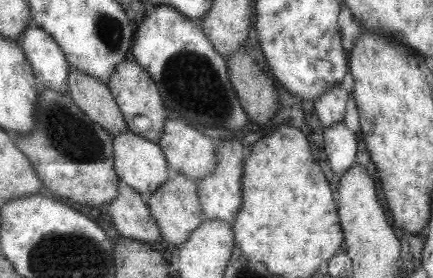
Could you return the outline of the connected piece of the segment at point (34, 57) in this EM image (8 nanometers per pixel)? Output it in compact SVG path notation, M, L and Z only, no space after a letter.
M30 23L17 43L31 64L39 88L66 92L71 66L50 33Z

